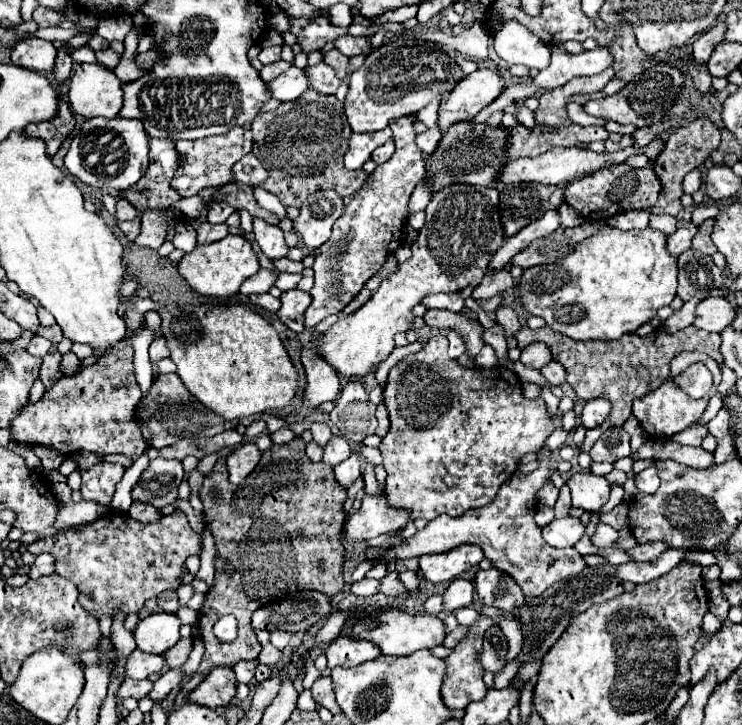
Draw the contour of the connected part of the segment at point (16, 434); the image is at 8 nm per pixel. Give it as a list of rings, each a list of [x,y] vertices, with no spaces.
[[[119,342],[97,358],[93,366],[83,366],[73,376],[61,376],[39,402],[27,402],[19,410],[9,428],[11,438],[33,446],[51,446],[61,454],[89,450],[93,454],[125,454],[137,460],[145,452],[147,442],[133,422],[141,388],[135,382],[129,352],[131,346]]]

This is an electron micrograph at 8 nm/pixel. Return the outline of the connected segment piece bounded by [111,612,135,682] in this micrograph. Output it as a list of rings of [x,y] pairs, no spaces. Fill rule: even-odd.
[[[115,614],[113,618],[113,630],[111,630],[111,640],[119,652],[119,664],[117,664],[117,676],[121,678],[121,682],[125,680],[125,664],[127,664],[127,656],[129,652],[135,650],[135,640],[133,640],[133,632],[127,630],[123,626],[125,622],[125,614]]]

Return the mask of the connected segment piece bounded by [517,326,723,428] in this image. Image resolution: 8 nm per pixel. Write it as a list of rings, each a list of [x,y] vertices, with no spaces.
[[[687,326],[679,330],[677,334],[663,334],[661,330],[651,332],[649,336],[641,338],[637,334],[623,334],[617,340],[573,340],[569,336],[563,336],[551,328],[539,328],[529,332],[519,332],[517,334],[517,346],[525,348],[531,342],[545,342],[553,358],[561,362],[567,370],[567,382],[575,390],[575,394],[583,400],[593,400],[593,398],[605,398],[611,402],[611,412],[603,422],[607,422],[607,428],[623,425],[623,422],[631,416],[631,402],[639,396],[645,396],[647,392],[655,390],[665,376],[669,374],[669,360],[683,350],[699,350],[709,354],[711,358],[717,360],[717,364],[723,364],[723,356],[719,352],[721,336],[719,334],[709,334],[705,330],[699,330],[695,326]]]

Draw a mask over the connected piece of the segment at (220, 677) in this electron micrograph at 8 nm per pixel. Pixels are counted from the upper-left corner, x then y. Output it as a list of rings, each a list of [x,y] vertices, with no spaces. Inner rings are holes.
[[[221,666],[221,668],[213,668],[209,672],[209,676],[195,688],[189,692],[189,702],[193,704],[201,704],[207,708],[221,708],[221,706],[229,706],[235,698],[235,672],[229,666]]]

